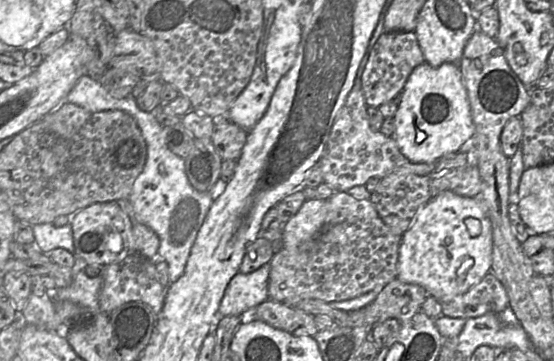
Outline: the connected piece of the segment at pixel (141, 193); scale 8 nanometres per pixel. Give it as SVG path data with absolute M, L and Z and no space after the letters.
M152 134L152 135L148 135L147 139L145 139L146 145L147 145L147 157L146 157L146 162L144 165L144 168L142 170L142 172L138 175L138 177L136 178L131 194L128 197L132 203L133 206L133 219L135 221L139 221L145 225L147 225L148 227L150 227L159 237L160 240L160 245L158 248L158 257L159 259L164 259L169 266L169 278L170 278L170 282L176 282L184 273L185 268L186 268L186 264L192 249L192 246L196 240L197 234L200 230L200 227L202 226L209 210L210 207L212 205L212 203L214 202L215 197L217 197L218 195L220 195L225 186L226 186L226 182L223 182L220 178L220 181L217 184L217 188L216 190L214 190L214 192L209 193L209 192L199 192L197 191L189 182L188 177L186 175L186 171L185 171L185 160L182 157L179 157L178 155L174 154L167 146L167 144L160 144L163 142L159 142L158 139L163 139L163 138L157 138L158 135L156 134Z

